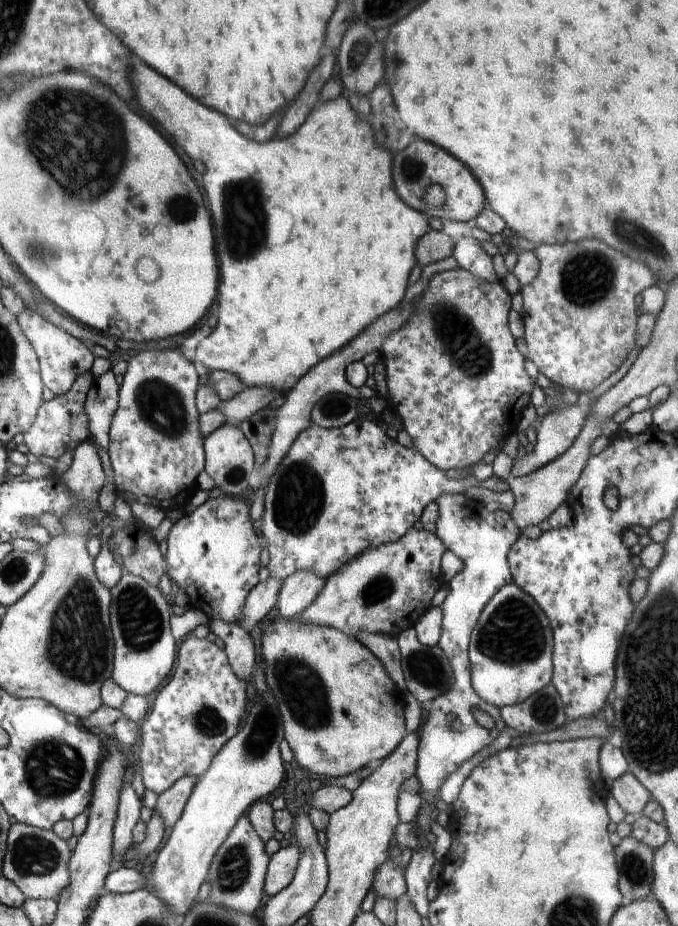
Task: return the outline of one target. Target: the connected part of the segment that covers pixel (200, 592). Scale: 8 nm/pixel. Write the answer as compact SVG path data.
M221 494L216 496L216 498L208 497L196 510L191 513L185 512L185 514L176 523L174 523L167 535L168 545L167 552L167 573L170 580L174 580L176 584L182 589L186 596L188 596L188 605L190 609L198 609L205 612L210 619L220 619L227 623L240 623L241 617L243 616L243 606L246 602L247 594L259 583L260 578L258 577L258 572L260 570L260 551L262 549L262 540L256 535L254 531L254 526L252 521L250 521L249 515L250 508L242 500L236 499L234 497L229 497L228 495Z

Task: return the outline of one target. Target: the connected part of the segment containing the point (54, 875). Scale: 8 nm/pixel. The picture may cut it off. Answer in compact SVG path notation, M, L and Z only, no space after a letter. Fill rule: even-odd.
M26 823L12 825L8 834L7 858L1 875L13 882L28 899L58 900L70 884L70 848L52 829L41 829Z

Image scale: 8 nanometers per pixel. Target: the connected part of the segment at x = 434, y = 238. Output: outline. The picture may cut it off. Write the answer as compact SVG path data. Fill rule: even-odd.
M429 229L415 244L417 263L425 267L438 260L444 260L444 258L453 256L454 247L455 243L451 237L442 231Z

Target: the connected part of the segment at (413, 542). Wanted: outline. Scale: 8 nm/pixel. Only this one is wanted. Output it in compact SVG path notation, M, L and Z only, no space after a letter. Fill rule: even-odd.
M412 527L394 542L367 548L349 563L343 564L334 574L326 578L325 585L316 600L296 618L303 623L316 623L338 629L351 637L356 637L358 631L387 634L391 637L399 635L418 622L418 619L432 607L432 597L436 591L446 585L440 567L441 556L445 550L447 548L435 532Z

